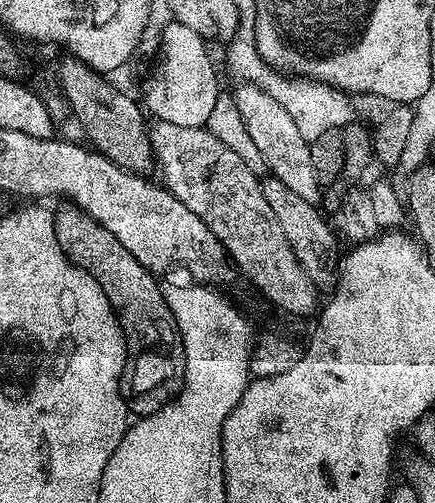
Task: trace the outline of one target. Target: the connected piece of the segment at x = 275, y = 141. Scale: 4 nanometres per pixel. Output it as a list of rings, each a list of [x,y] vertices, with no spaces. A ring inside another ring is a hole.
[[[245,82],[237,85],[239,88],[234,92],[234,108],[246,127],[246,136],[254,143],[254,148],[266,159],[269,175],[275,176],[288,190],[293,190],[304,198],[304,202],[312,202],[316,206],[321,205],[322,184],[317,170],[312,164],[310,153],[310,140],[307,133],[296,126],[292,114],[272,98],[272,94],[266,94],[260,86]]]

